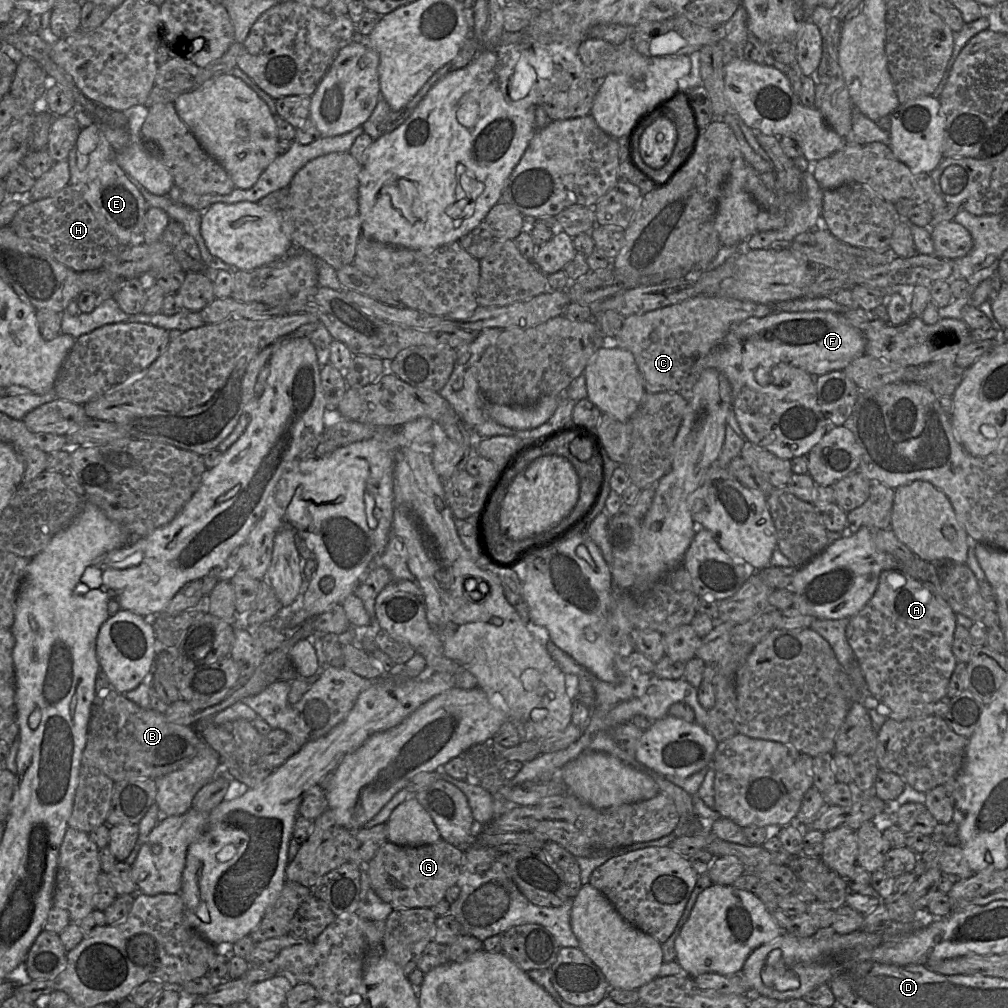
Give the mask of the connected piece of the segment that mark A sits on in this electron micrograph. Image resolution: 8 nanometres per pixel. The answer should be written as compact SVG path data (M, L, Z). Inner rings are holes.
M900 569L883 570L877 589L866 605L849 619L846 638L864 676L868 694L881 706L882 714L896 721L933 715L935 704L946 695L949 679L958 662L952 652L957 625L948 602Z

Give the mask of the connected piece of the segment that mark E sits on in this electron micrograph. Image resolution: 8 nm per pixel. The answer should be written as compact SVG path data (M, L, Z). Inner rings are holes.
M97 124L83 127L67 162L70 169L69 185L89 204L96 218L124 247L141 244L145 227L147 204L127 174L116 162L116 152Z

